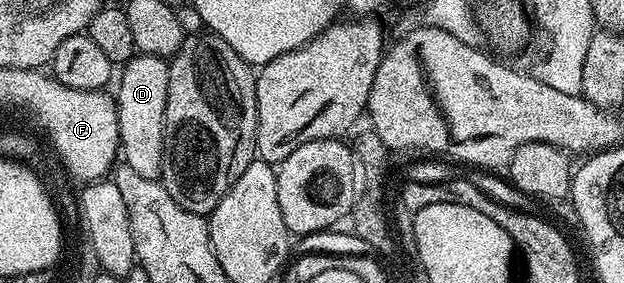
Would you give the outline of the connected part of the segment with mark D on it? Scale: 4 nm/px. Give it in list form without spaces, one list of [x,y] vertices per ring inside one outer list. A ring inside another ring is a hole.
[[[134,55],[116,78],[117,118],[119,119],[120,160],[143,179],[158,180],[163,167],[163,131],[167,115],[169,61],[164,57]],[[121,77],[121,78],[120,78]]]

